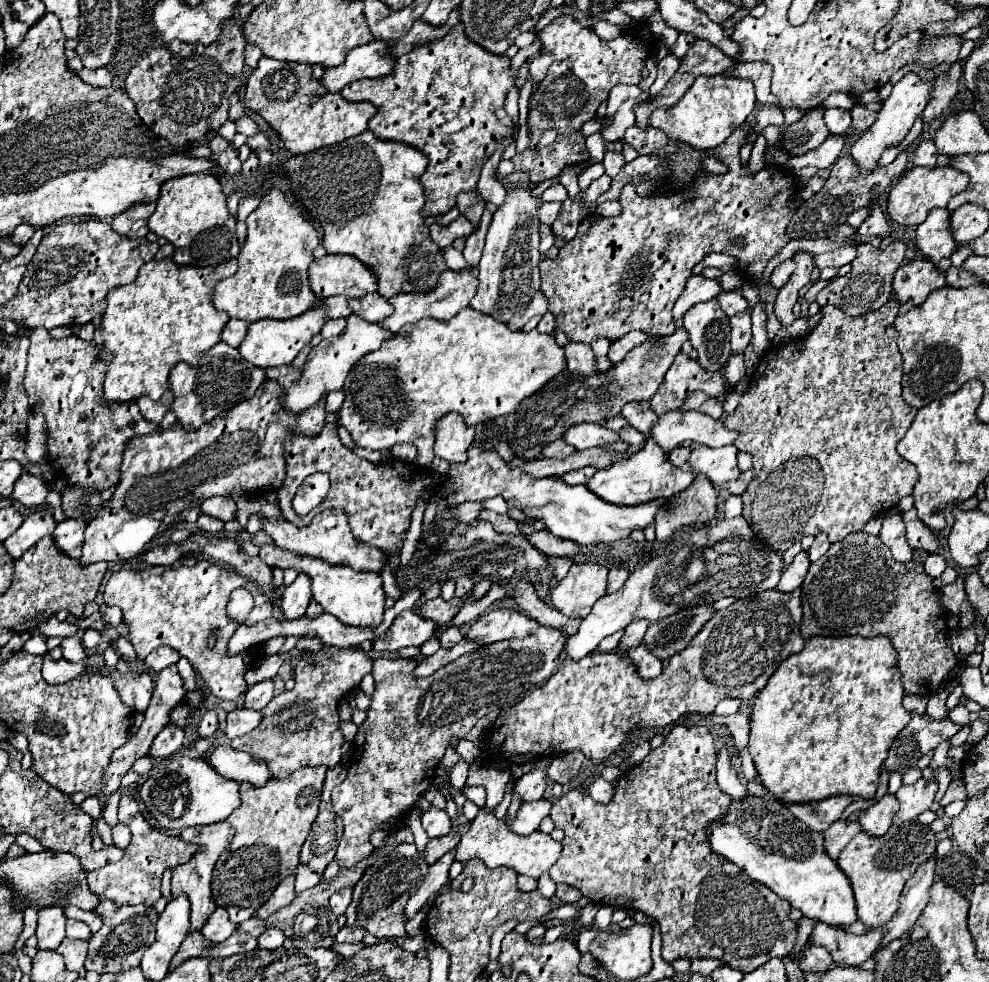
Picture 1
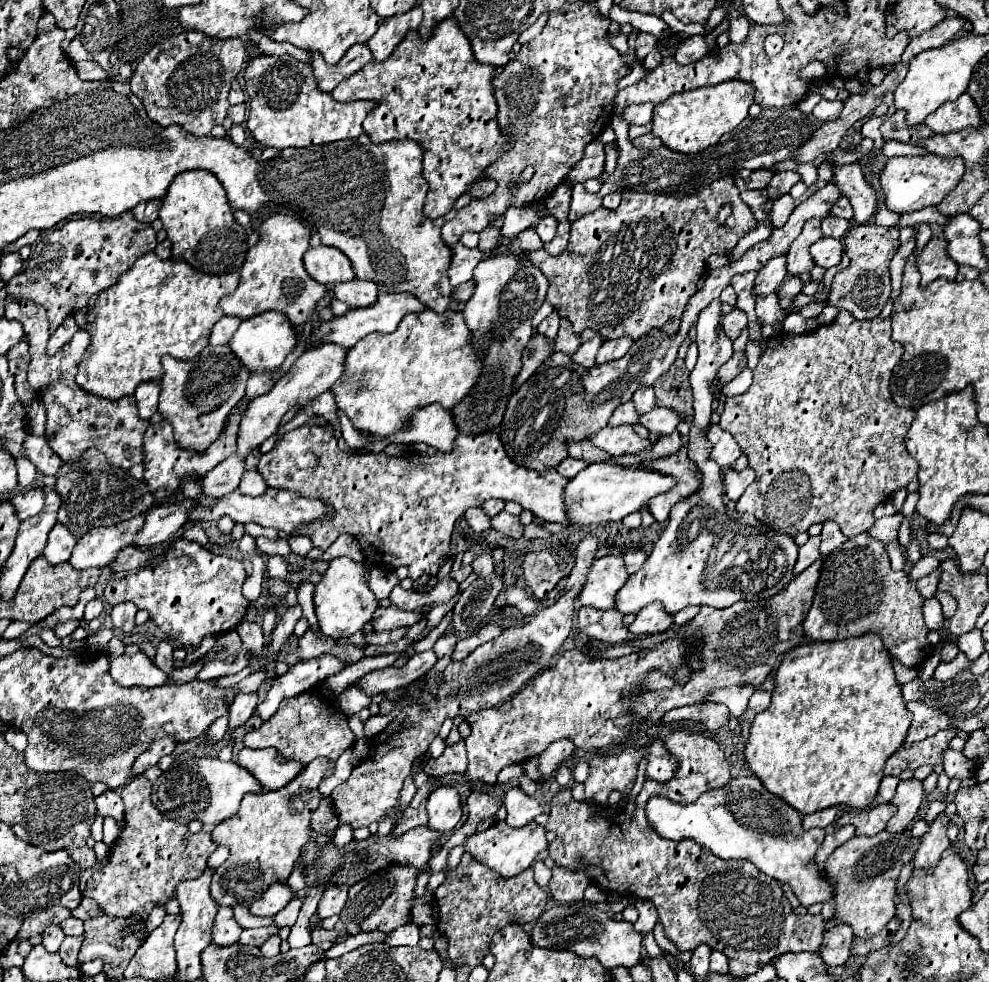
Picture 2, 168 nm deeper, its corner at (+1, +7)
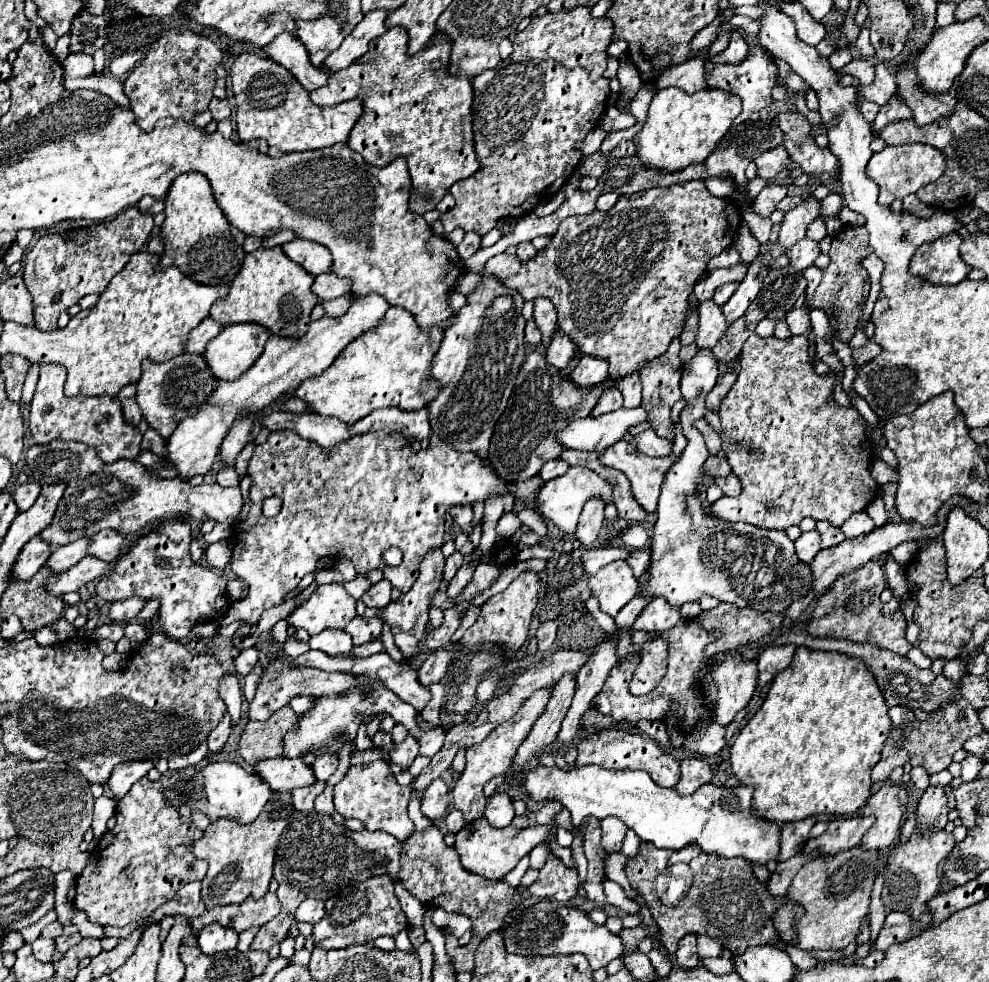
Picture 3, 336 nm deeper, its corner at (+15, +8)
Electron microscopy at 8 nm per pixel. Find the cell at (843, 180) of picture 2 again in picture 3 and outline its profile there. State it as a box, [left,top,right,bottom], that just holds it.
[777,112,841,180]

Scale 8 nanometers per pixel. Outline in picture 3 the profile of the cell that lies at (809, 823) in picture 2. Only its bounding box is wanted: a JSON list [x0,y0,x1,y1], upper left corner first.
[779,816,817,860]

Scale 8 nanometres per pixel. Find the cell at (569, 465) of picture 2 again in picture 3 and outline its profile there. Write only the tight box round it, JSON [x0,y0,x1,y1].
[539,458,569,482]

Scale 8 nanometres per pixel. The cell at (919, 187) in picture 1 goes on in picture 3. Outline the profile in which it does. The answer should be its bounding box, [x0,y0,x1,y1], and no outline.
[867,144,945,206]

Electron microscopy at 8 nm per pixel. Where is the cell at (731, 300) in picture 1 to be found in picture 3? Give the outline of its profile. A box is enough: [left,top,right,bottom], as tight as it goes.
[713,282,739,306]

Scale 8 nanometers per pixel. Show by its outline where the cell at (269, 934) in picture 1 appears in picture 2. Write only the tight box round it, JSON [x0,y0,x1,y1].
[261,937,281,957]

